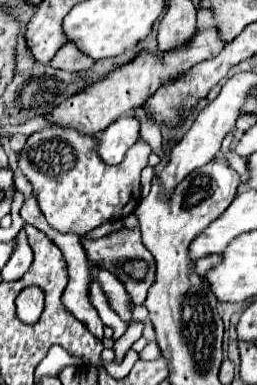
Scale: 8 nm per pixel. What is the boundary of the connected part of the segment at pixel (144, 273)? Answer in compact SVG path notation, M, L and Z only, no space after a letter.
M124 227L120 231L104 235L100 239L82 237L80 243L84 245L84 251L88 253L90 269L96 269L96 265L100 265L100 269L108 269L110 273L114 273L124 283L124 287L132 299L136 299L136 301L146 299L146 291L154 283L156 261L154 261L152 253L144 247L142 237L140 237L140 229L126 229Z

